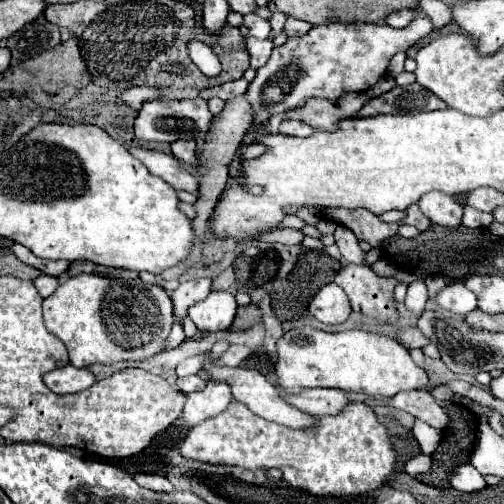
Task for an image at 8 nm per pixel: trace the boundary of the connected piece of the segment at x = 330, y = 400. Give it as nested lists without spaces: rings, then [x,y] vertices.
[[[274,383],[274,387],[294,407],[298,407],[300,411],[310,413],[310,415],[320,415],[320,417],[338,415],[348,403],[352,403],[348,393],[340,391],[340,389],[304,389],[300,395],[292,395],[292,393],[284,391],[282,387],[278,387],[278,383]]]

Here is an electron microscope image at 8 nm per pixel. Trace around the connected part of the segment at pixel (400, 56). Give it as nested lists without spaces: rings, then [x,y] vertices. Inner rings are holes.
[[[398,52],[390,61],[389,67],[388,67],[388,73],[392,77],[394,75],[398,75],[398,73],[401,73],[404,71],[404,62],[406,60],[406,53],[405,52]]]

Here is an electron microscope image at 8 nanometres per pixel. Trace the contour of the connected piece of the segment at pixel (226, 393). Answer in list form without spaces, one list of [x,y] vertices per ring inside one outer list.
[[[212,379],[206,383],[206,387],[202,391],[188,395],[180,421],[188,429],[192,429],[210,417],[216,417],[220,411],[224,411],[228,407],[230,401],[232,401],[230,385],[226,381]]]

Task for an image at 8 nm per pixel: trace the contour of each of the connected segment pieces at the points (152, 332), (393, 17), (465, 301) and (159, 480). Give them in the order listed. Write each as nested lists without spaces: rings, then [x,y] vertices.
[[[80,273],[76,277],[68,277],[58,285],[58,291],[44,299],[44,321],[46,329],[56,335],[68,349],[70,363],[74,367],[88,367],[94,363],[118,363],[126,359],[148,359],[162,351],[166,335],[172,329],[172,299],[160,287],[152,283],[144,283],[142,279],[110,279]]]
[[[416,7],[416,9],[408,9],[408,11],[394,11],[394,13],[390,13],[388,17],[386,17],[386,25],[390,25],[390,27],[406,27],[410,21],[414,21],[416,17],[422,17],[424,13],[420,11],[420,7]]]
[[[454,281],[438,291],[436,303],[446,311],[466,317],[470,311],[476,309],[476,295],[462,281]]]
[[[134,473],[132,477],[134,477],[134,481],[140,487],[146,487],[146,489],[152,489],[152,491],[174,491],[174,485],[166,477],[162,477],[162,475],[154,475],[154,473]]]

